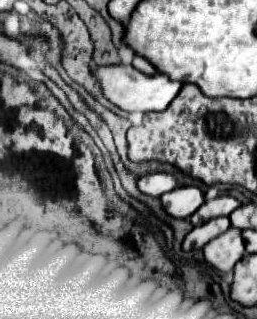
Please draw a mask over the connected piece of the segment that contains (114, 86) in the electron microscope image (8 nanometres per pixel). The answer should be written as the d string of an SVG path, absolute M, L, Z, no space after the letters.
M111 64L111 66L93 66L93 76L97 78L97 82L101 84L101 92L103 96L115 104L117 108L125 110L125 112L161 112L165 110L171 100L177 96L177 92L181 90L181 82L173 82L163 74L155 74L155 76L145 76L139 70L135 70L133 66L127 64Z

